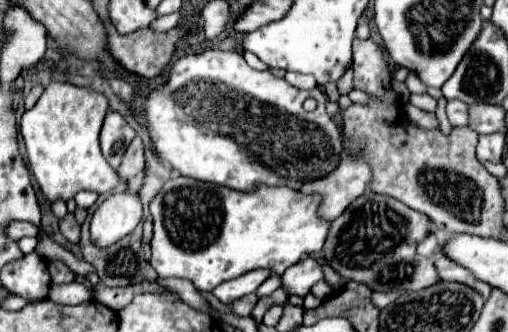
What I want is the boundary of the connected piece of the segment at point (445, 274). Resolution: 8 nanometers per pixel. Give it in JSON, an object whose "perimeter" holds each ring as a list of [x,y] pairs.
{"perimeter":[[[438,248],[436,252],[436,258],[434,258],[434,266],[436,266],[436,272],[440,276],[440,280],[450,280],[450,282],[462,282],[474,290],[478,290],[484,298],[490,296],[490,290],[492,286],[488,282],[482,282],[478,280],[474,274],[470,274],[470,270],[466,270],[464,266],[452,262],[450,258],[446,258],[444,250]]]}

